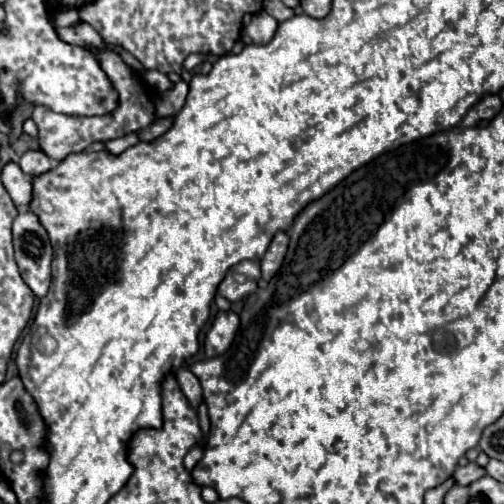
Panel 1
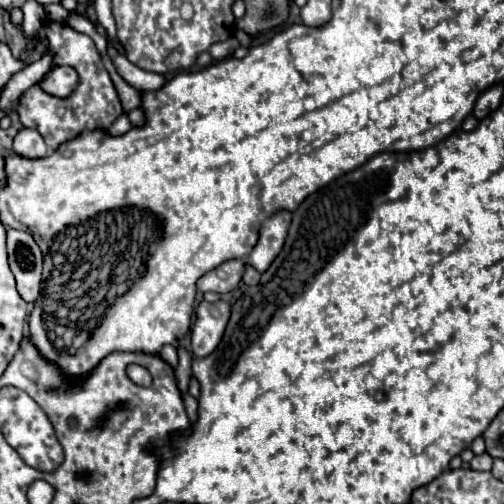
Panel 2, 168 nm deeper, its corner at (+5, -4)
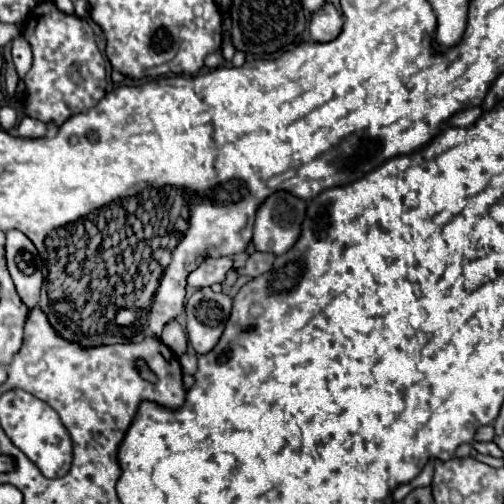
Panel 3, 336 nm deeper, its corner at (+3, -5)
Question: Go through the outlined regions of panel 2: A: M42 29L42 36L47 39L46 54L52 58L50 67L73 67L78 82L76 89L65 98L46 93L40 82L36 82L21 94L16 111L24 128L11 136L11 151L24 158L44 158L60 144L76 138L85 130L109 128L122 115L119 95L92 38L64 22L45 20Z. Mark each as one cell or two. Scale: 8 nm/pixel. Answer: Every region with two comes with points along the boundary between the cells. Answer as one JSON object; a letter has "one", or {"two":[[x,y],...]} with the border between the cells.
{"A":{"two":[[24,127],[33,128],[51,151]]}}

